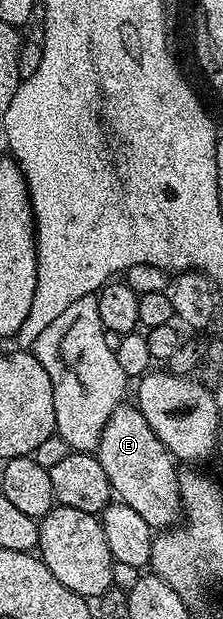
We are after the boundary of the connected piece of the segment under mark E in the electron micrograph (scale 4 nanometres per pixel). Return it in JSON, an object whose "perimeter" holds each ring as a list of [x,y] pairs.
{"perimeter":[[[120,405],[101,433],[97,457],[105,477],[109,477],[114,498],[129,505],[153,529],[170,529],[180,522],[183,502],[179,492],[180,468],[174,455],[149,429],[149,421],[139,412],[138,406]]]}

